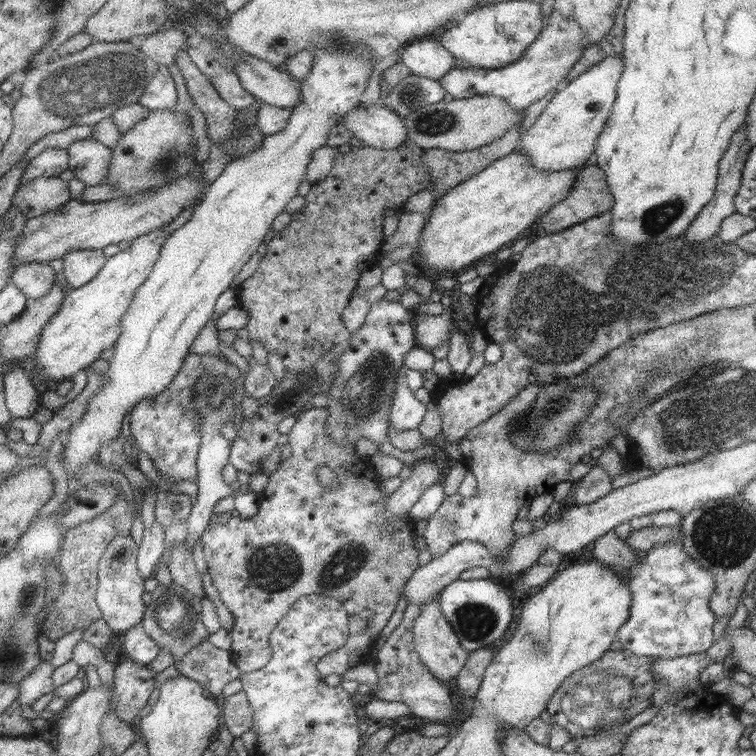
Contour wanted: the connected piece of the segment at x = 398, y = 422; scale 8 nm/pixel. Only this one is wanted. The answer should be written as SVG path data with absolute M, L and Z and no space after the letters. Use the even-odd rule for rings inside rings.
M402 378L396 379L395 392L390 406L388 424L393 430L417 429L430 405L423 404L413 397L413 392Z

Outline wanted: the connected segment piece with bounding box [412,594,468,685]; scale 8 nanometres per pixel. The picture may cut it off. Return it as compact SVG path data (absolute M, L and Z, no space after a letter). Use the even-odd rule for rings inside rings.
M435 595L430 602L420 606L420 612L413 621L414 648L428 672L442 685L456 679L456 675L465 666L468 652L461 648L459 640L452 631L449 621L441 613L439 607L439 595Z

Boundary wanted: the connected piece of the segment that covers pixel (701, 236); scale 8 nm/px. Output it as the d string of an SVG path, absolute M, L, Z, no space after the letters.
M743 124L743 126L732 135L723 156L718 160L718 175L713 197L705 204L704 208L701 208L701 213L697 213L697 216L695 216L689 223L689 226L684 230L683 240L685 240L687 244L691 244L691 242L703 242L703 240L717 235L721 221L727 218L729 214L735 213L733 198L736 196L739 184L741 184L742 168L749 152L749 150L747 150L749 146L746 144L745 130L746 127Z

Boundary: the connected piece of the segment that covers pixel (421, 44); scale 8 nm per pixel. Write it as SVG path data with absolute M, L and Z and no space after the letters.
M431 38L411 40L409 43L406 43L400 50L400 60L399 63L404 65L405 69L410 71L410 75L426 77L433 80L439 80L444 75L447 75L447 72L450 72L457 60L451 55L450 52L447 52L439 41L433 40Z

